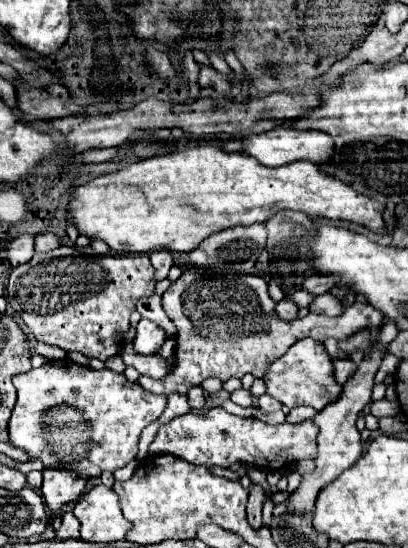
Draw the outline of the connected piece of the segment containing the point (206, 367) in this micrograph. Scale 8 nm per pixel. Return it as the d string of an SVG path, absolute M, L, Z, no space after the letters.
M205 270L205 272L183 272L179 280L175 280L167 292L163 294L163 310L169 316L169 320L177 326L177 348L175 348L175 370L167 374L163 380L153 380L147 376L139 378L139 384L155 394L165 394L169 396L171 392L187 394L193 386L199 386L207 378L219 378L219 380L229 380L229 378L243 378L245 374L253 374L255 378L263 378L267 368L279 360L297 340L311 336L317 342L323 342L325 338L335 338L335 340L345 340L351 334L355 334L361 328L371 328L377 330L381 328L383 316L377 308L373 308L367 302L355 302L349 306L339 318L331 316L319 316L319 314L307 314L305 318L299 320L281 320L275 314L275 302L271 300L267 292L267 282L261 276L255 274L239 274L231 276L225 272L215 272L215 270Z

